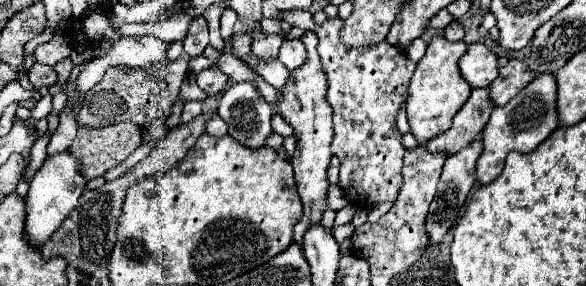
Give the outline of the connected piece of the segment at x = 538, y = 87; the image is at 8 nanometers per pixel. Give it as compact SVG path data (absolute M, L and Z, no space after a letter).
M542 73L528 87L524 87L516 97L512 97L504 107L496 107L492 117L482 133L482 153L476 163L476 181L480 185L488 185L494 181L502 167L504 159L510 151L530 153L534 151L554 129L556 129L556 79L554 75Z

